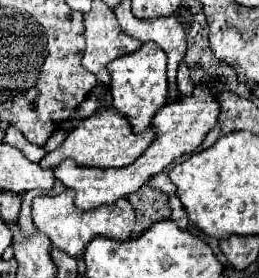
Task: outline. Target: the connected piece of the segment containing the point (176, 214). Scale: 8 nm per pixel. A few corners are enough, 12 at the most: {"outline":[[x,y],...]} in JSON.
{"outline":[[177,195],[169,197],[173,219],[181,229],[187,229],[189,217]]}

